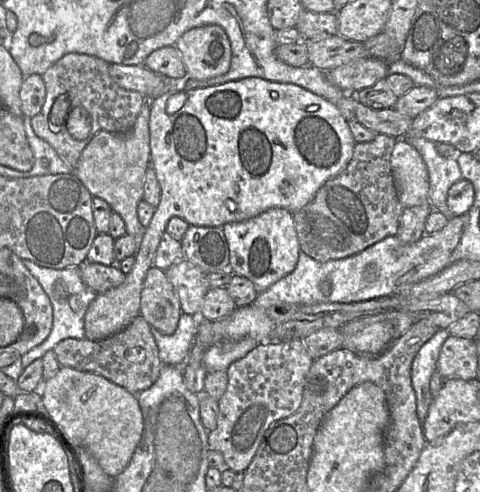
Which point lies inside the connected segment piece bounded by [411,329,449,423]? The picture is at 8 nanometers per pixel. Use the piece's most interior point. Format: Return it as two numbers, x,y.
424,364

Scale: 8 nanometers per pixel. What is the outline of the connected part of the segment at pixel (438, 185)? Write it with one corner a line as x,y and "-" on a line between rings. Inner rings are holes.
403,138
419,152
425,162
429,177
428,200
432,209
450,219
452,215
447,206
447,194
450,187
462,179
457,161
441,156
436,144
425,138

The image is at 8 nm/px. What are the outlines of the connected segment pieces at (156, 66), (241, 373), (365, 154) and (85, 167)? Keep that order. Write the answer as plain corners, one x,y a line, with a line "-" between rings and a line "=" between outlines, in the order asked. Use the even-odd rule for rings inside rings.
175,45
153,51
145,60
144,66
175,83
182,83
187,78
185,65
=
292,339
260,343
245,357
230,364
227,389
217,401
217,427
208,432
208,443
209,449
223,454
227,466
235,473
245,472
270,425
298,410
305,378
313,362
304,341
=
377,134
370,142
356,143
346,169
327,180
317,191
314,199
293,214
302,252
320,262
343,259
365,250
387,236
397,234
404,207
398,198
391,171
391,155
396,140
392,136
=
146,99
131,130
126,133
98,132
82,151
78,163
72,172
80,179
93,197
105,200
113,212
118,213
122,217
126,226
126,234
131,235
138,245
140,245
146,229
138,219
137,206
143,199
146,170
150,166
150,111
150,101

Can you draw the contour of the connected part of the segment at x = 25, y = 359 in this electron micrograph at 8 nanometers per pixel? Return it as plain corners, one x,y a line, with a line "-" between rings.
21,259
28,271
38,280
39,284
47,294
52,305
52,329
48,337
39,345
32,348
21,356
23,369
34,360
42,358
43,355
52,350
60,341
66,338
85,339
84,317
90,303
95,299
97,293
89,288
81,279
78,267
67,267
64,269
52,269
41,267
34,262

